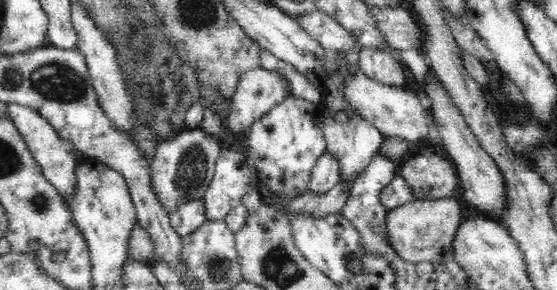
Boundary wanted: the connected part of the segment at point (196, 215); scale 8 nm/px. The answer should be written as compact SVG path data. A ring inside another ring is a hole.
M197 198L190 202L179 204L173 213L169 214L171 225L182 238L196 232L200 226L208 222L205 213L204 199Z

